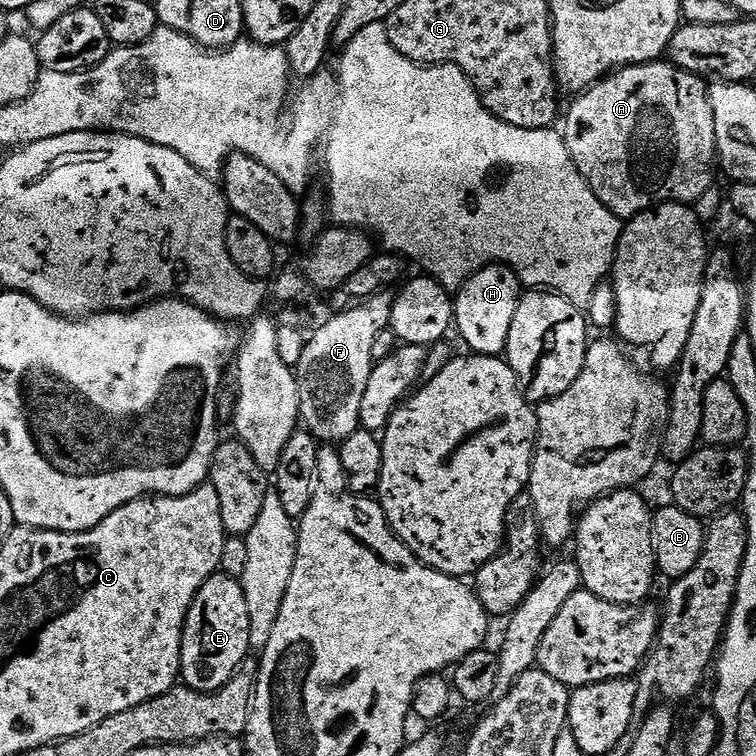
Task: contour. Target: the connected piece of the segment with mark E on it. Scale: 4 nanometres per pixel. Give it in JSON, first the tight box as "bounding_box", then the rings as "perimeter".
{"bounding_box":[180,574,250,692],"perimeter":[[[223,574],[212,576],[198,590],[194,602],[188,611],[184,623],[184,637],[182,638],[182,654],[180,655],[180,674],[183,683],[196,692],[218,692],[230,678],[240,671],[240,663],[249,659],[250,649],[250,613],[246,611],[246,594],[239,580]]]}

